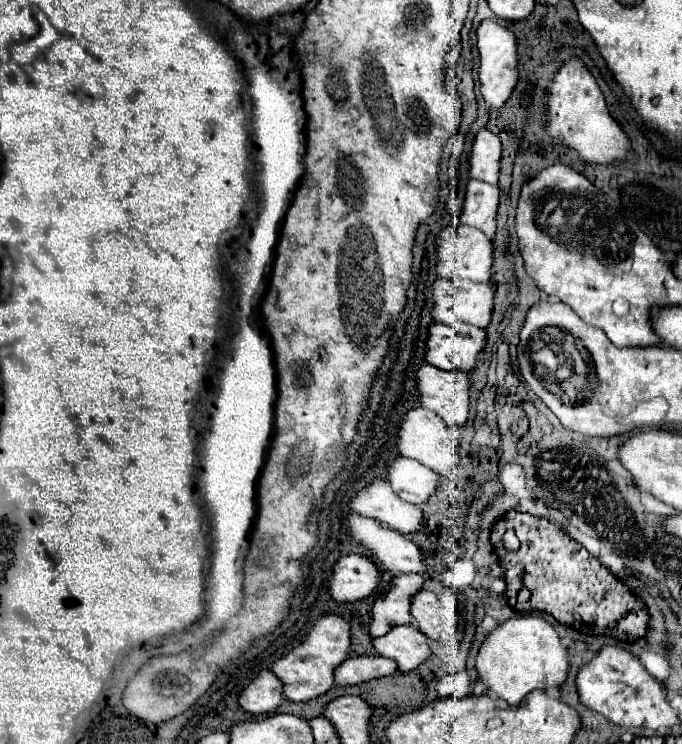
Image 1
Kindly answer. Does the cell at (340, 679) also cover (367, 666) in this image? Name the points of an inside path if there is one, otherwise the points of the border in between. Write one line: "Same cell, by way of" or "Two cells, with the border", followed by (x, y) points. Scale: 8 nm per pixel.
Same cell, by way of (348, 668)

